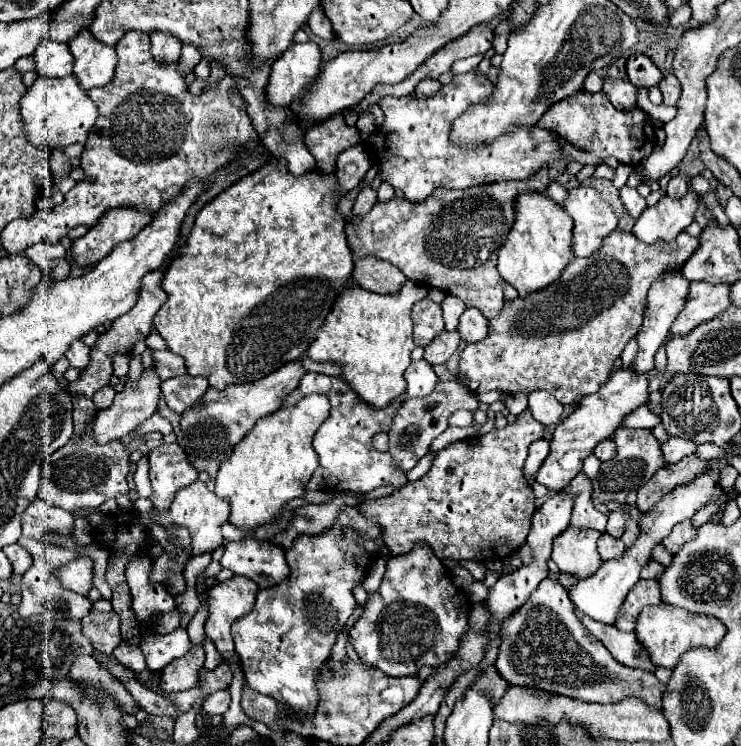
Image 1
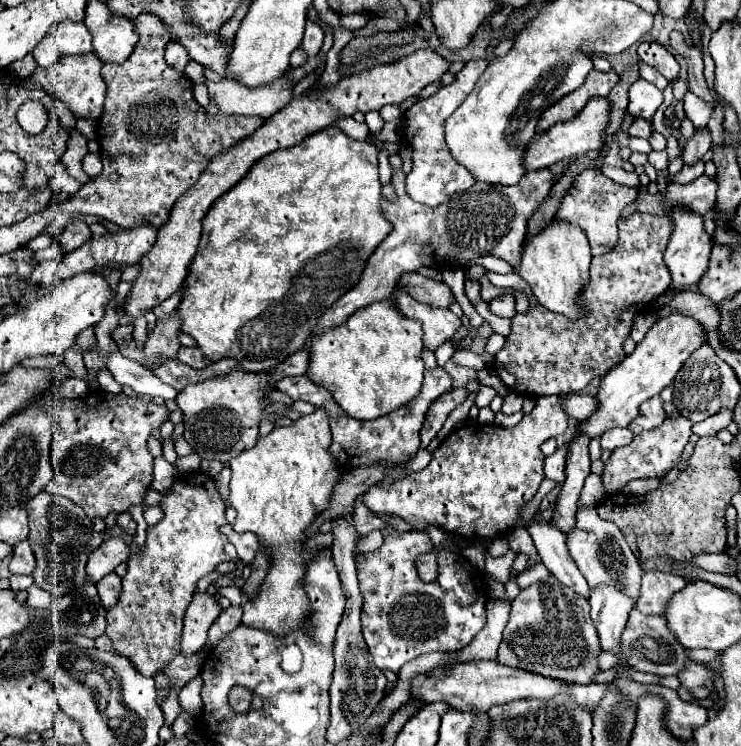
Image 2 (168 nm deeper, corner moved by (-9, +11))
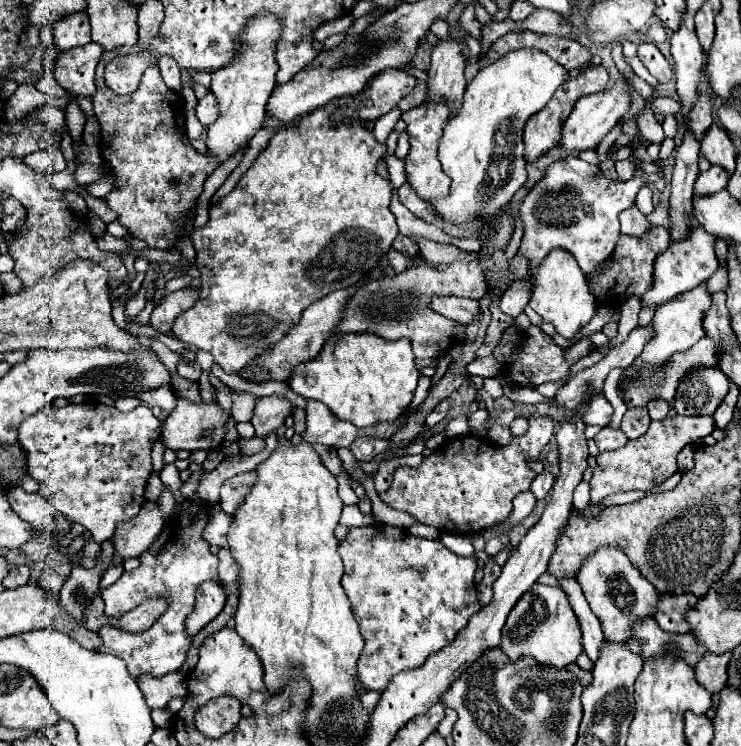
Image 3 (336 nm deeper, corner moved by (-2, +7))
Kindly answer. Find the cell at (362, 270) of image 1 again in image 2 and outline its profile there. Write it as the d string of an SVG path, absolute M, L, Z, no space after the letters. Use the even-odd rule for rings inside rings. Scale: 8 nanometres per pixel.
M409 273L401 277L399 285L409 289L411 297L419 299L425 305L447 309L451 303L455 303L453 291L443 281L433 281L429 277L423 277L421 273Z

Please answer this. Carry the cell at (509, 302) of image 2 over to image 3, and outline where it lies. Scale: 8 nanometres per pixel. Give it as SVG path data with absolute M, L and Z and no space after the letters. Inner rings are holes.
M526 277L524 281L516 281L514 285L508 287L508 291L500 299L500 309L510 317L518 317L528 305L528 301L530 301L530 281Z

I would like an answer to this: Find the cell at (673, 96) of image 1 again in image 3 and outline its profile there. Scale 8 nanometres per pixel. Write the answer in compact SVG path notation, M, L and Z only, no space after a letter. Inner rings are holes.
M656 97L656 107L662 115L680 115L680 103L674 101L674 99L668 99L668 97Z

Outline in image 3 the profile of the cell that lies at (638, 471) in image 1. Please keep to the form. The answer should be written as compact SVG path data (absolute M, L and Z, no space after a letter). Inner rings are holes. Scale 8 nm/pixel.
M630 407L622 419L622 433L628 439L638 439L640 435L644 435L648 431L650 425L650 417L648 417L648 409L636 409Z

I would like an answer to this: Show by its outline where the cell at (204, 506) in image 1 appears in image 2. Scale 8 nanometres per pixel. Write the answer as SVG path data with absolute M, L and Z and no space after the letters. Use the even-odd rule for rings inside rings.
M193 473L189 479L179 477L173 487L165 493L161 507L165 517L147 531L147 541L141 553L133 553L127 561L127 573L123 575L123 587L119 601L107 609L107 629L105 635L113 641L115 651L123 653L131 659L131 663L143 673L153 675L167 667L167 663L181 653L181 629L183 629L183 615L193 599L197 589L197 581L205 575L211 575L215 567L223 561L231 561L225 555L223 545L227 537L219 533L219 527L227 523L225 519L225 503L215 487L215 481L205 473Z

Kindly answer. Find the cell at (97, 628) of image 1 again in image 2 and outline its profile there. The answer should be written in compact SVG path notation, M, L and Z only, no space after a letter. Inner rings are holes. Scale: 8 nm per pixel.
M109 573L107 577L103 577L103 581L97 583L99 589L99 597L105 605L105 609L109 609L111 605L115 605L119 593L121 593L121 577L117 573Z

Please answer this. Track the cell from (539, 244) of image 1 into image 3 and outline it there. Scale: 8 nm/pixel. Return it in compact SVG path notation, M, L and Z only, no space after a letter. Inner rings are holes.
M552 249L544 265L530 269L530 281L530 307L542 319L550 321L562 337L572 337L582 325L586 325L596 315L596 299L588 291L586 275L566 249Z

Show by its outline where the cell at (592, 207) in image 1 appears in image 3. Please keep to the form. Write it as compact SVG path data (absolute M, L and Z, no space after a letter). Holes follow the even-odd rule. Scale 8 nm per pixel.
M578 157L556 161L520 205L524 237L518 253L528 257L530 267L536 267L544 261L550 249L562 247L574 255L584 273L592 273L612 255L616 239L620 237L618 215L634 205L636 193L642 185L646 185L646 177L608 181L598 165L590 165Z

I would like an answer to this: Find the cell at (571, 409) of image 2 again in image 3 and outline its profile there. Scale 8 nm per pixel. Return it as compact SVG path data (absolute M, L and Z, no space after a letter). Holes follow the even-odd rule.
M596 395L592 397L584 411L580 413L580 419L586 423L586 425L598 425L598 427L606 427L608 421L612 417L612 405L606 401L604 395Z

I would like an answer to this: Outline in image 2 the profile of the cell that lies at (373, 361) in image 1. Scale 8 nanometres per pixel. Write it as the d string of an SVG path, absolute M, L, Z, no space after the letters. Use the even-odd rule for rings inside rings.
M379 301L375 305L363 307L355 311L339 329L329 329L323 337L317 337L311 345L311 357L307 367L307 377L315 381L315 385L327 389L333 399L341 405L341 409L361 421L383 417L401 405L407 405L411 397L419 395L423 383L423 329L417 321L403 317L391 301Z

